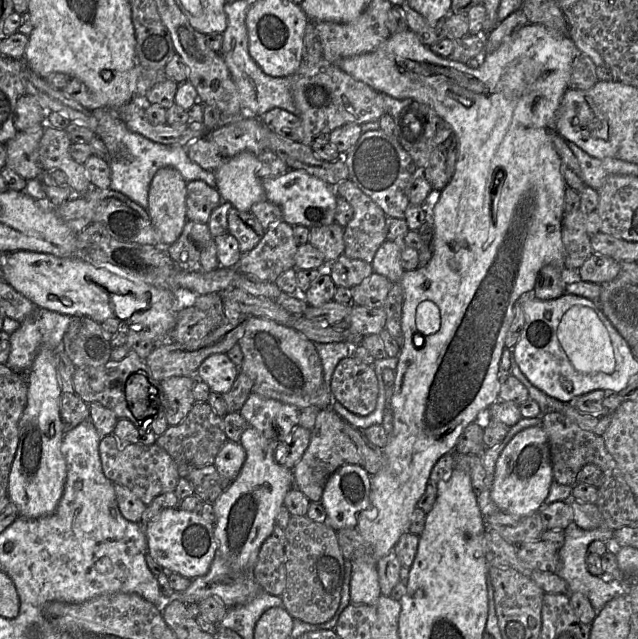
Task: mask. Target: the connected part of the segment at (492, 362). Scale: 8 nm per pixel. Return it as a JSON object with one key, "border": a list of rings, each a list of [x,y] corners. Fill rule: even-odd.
{"border":[[[528,23],[503,42],[498,49],[486,55],[483,64],[477,69],[435,54],[409,29],[398,34],[390,35],[385,42],[372,52],[347,57],[336,64],[342,71],[348,73],[355,80],[365,83],[378,93],[386,94],[399,100],[412,99],[429,106],[450,125],[453,135],[455,135],[458,142],[458,156],[454,174],[447,185],[435,194],[435,205],[432,212],[432,228],[434,231],[431,242],[432,258],[424,267],[419,267],[412,271],[404,271],[398,282],[404,294],[401,321],[403,344],[398,356],[398,365],[395,370],[395,386],[391,400],[394,427],[391,435],[388,436],[387,444],[382,449],[384,453],[384,465],[375,475],[371,476],[369,505],[358,517],[356,528],[363,538],[363,545],[361,545],[361,554],[355,560],[350,560],[352,561],[350,583],[350,600],[352,604],[372,605],[377,602],[381,596],[377,563],[394,549],[402,534],[409,532],[413,512],[417,507],[419,499],[426,491],[434,465],[440,457],[454,451],[463,430],[471,423],[481,419],[488,412],[488,409],[498,400],[500,390],[500,361],[505,349],[506,335],[514,318],[514,306],[516,302],[532,294],[537,274],[542,267],[554,265],[565,270],[561,223],[565,213],[564,193],[566,184],[561,172],[561,160],[553,145],[553,136],[557,133],[556,115],[560,101],[564,92],[569,88],[573,62],[578,53],[580,52],[569,35],[562,35],[542,24]],[[418,331],[425,336],[424,344],[420,348],[416,347],[413,342],[413,337]]]}

